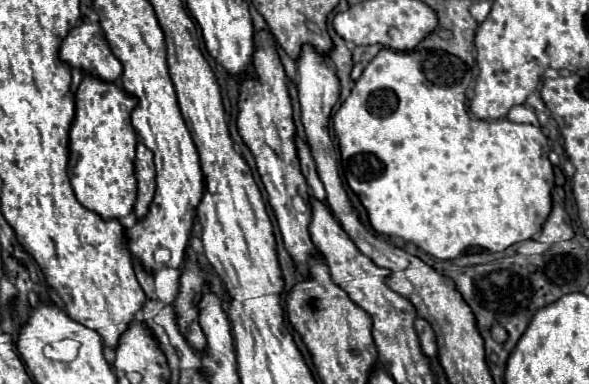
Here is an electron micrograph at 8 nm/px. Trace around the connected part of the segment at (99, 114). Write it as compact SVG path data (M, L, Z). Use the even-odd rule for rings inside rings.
M85 74L75 92L75 102L77 112L69 132L69 178L75 196L85 208L105 220L123 218L133 212L137 198L133 168L137 134L131 126L131 112L139 100L113 82L103 82L93 74Z

